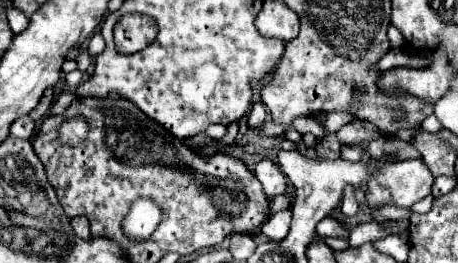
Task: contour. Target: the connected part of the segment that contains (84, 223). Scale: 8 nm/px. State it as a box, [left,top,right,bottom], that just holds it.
[71,217,91,239]

